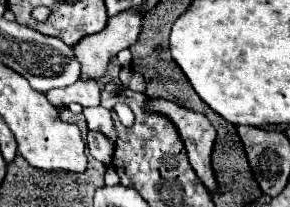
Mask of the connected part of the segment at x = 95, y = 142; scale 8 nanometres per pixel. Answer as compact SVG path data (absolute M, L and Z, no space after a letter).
M89 130L87 148L89 148L91 156L101 160L105 166L111 164L111 160L113 160L113 142L109 142L109 138L105 138L105 134L97 134L97 132Z

